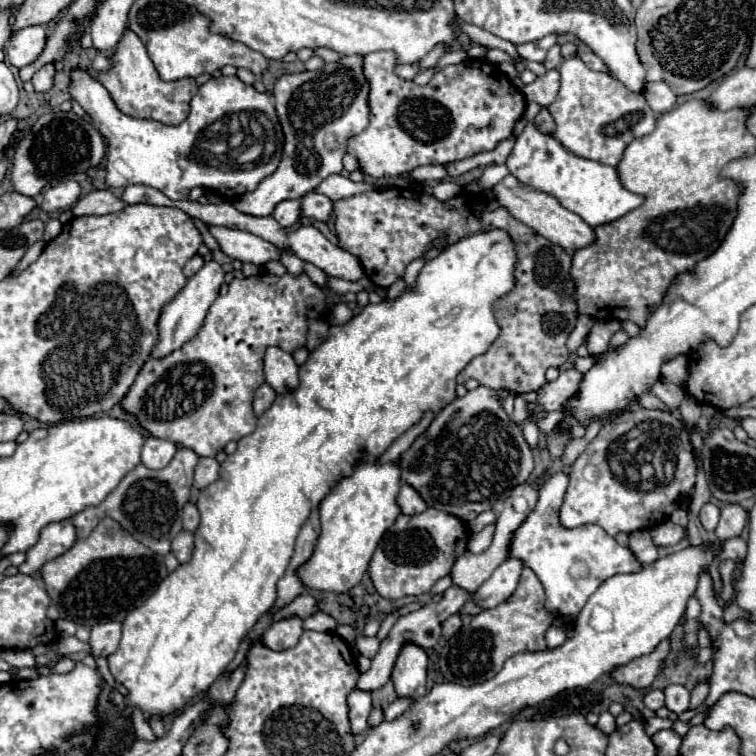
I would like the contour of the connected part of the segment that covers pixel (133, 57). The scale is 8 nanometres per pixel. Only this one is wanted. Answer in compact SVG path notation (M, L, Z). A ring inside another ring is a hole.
M130 29L124 31L120 43L114 47L110 55L110 69L104 73L98 73L96 79L106 87L112 101L124 115L154 119L166 125L178 125L186 119L186 115L190 113L190 99L198 91L198 85L194 79L180 79L172 83L162 81L144 49L144 43Z

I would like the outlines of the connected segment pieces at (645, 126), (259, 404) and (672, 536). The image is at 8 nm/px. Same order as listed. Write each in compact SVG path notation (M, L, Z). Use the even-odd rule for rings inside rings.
M570 57L560 65L560 91L556 101L548 107L556 121L554 137L574 155L594 159L604 165L618 165L624 149L636 137L644 137L654 131L656 115L648 107L642 93L632 93L618 79L608 73L590 71L578 57ZM628 117L628 125L618 129L618 121ZM610 129L616 133L612 135Z
M264 383L264 385L256 391L256 395L254 395L254 413L256 413L256 415L262 415L262 413L270 407L270 403L274 403L274 399L276 399L274 389Z
M670 519L662 521L660 525L656 525L652 531L652 539L656 543L656 547L666 547L666 545L676 545L686 537L686 529L682 525L672 523Z

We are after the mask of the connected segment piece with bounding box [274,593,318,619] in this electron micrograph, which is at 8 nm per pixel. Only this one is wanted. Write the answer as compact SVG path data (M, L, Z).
M306 593L306 595L296 597L286 609L278 611L274 619L284 619L284 617L290 617L290 615L300 615L300 617L304 619L304 617L316 613L316 611L318 611L318 601L316 601L312 595Z

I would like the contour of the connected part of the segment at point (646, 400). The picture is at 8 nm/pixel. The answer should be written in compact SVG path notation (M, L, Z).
M650 393L640 395L640 397L638 397L638 403L640 403L642 407L646 407L646 409L660 409L660 411L668 411L668 407L666 407L658 397L654 397L654 395L650 395Z

